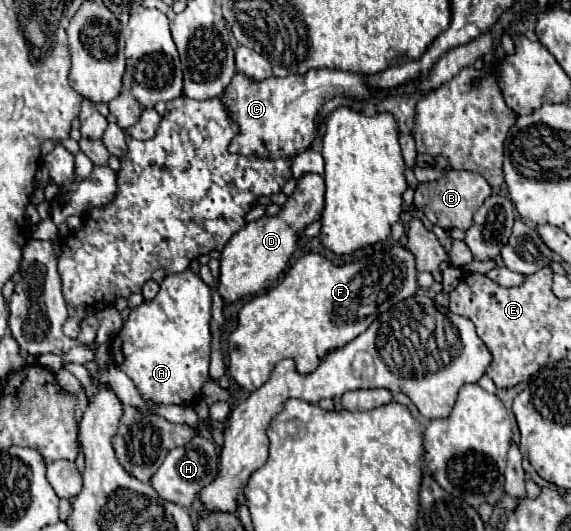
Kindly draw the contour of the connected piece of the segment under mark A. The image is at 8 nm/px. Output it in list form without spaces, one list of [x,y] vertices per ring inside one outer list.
[[[186,270],[182,274],[170,274],[162,280],[160,292],[152,302],[144,302],[130,312],[126,324],[112,340],[112,358],[122,372],[126,372],[138,392],[158,404],[194,404],[198,400],[200,388],[208,376],[210,364],[210,288],[200,280],[200,276]]]

